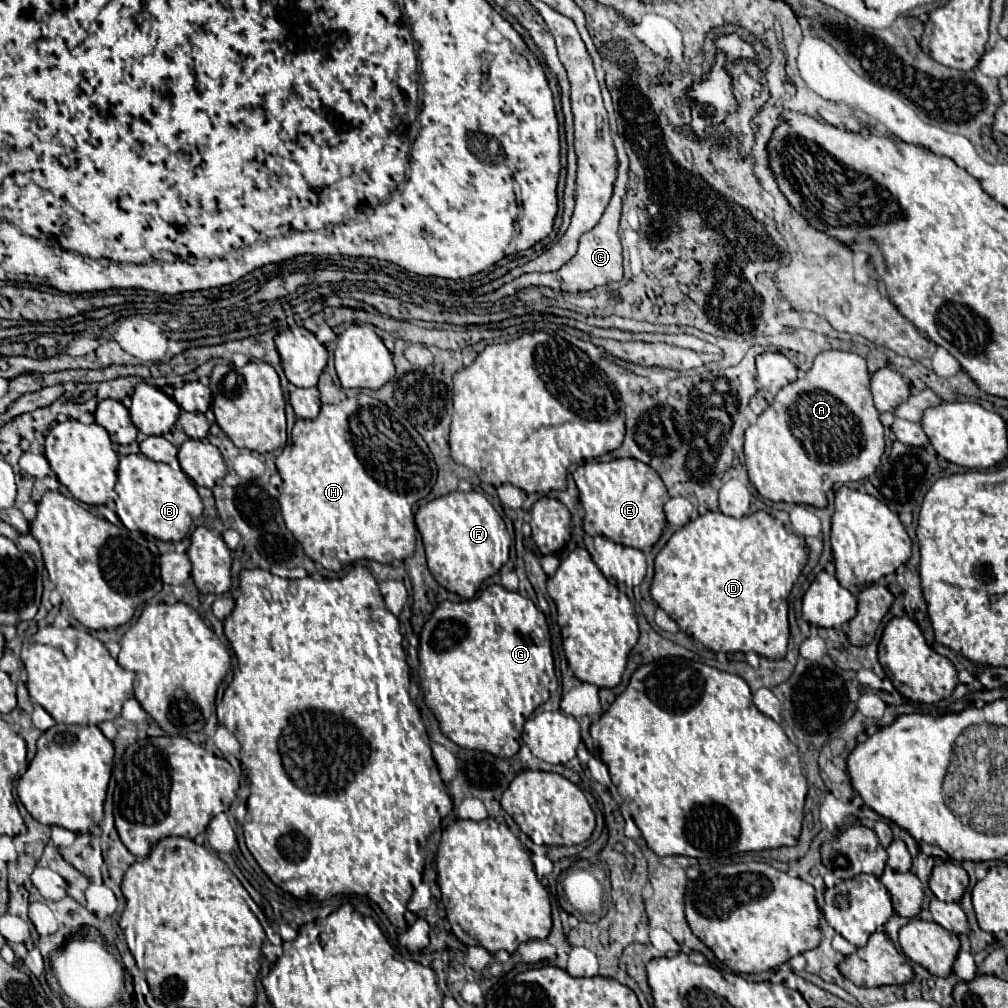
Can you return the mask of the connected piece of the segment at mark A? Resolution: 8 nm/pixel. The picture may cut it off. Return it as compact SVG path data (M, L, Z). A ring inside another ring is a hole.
M850 351L820 353L814 359L810 371L806 371L804 377L798 377L796 381L782 387L768 409L760 413L758 421L752 423L744 433L748 479L756 487L760 497L770 501L826 507L826 493L834 485L858 481L872 475L880 465L882 453L884 433L878 411L872 403L870 373L866 369L864 357Z

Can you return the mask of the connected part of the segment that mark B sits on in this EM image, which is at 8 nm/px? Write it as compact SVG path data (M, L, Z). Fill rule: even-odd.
M142 453L126 455L120 459L114 493L118 495L114 505L89 505L92 511L100 513L117 527L125 526L129 531L138 530L172 543L180 541L188 533L192 521L198 519L204 509L196 487L182 470L174 470L166 463L152 461Z

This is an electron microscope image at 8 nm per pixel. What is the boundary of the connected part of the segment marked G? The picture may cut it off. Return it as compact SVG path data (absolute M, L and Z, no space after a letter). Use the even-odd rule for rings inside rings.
M488 585L478 599L440 603L422 627L418 657L424 675L424 701L436 715L440 731L448 739L460 747L488 751L496 757L512 757L518 753L526 719L550 697L548 685L554 671L546 617L528 597L500 585Z

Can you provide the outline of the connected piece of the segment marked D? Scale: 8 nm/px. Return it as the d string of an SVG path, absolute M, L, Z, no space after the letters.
M708 511L704 515L700 515L698 519L690 521L688 525L680 527L670 539L668 543L664 545L664 549L656 555L656 561L654 561L654 579L652 579L652 585L650 585L650 597L658 603L660 609L664 609L668 613L670 619L674 619L678 623L678 627L688 633L694 641L702 643L704 647L712 649L712 651L742 651L742 653L748 653L748 651L754 651L758 653L760 657L766 657L766 659L784 659L786 657L786 649L788 649L788 637L790 637L790 631L788 631L788 595L790 595L790 589L792 585L796 583L802 567L806 565L806 559L808 559L808 547L806 547L806 541L804 537L800 535L794 535L794 533L788 533L782 525L776 523L776 519L764 511L756 511L752 515L744 515L740 519L734 519L734 517L728 517L720 511Z

